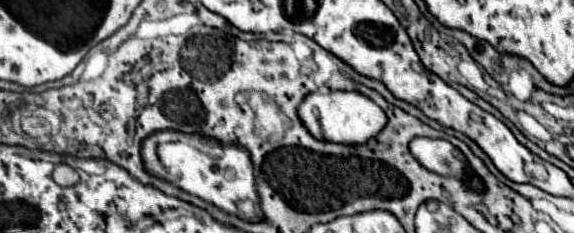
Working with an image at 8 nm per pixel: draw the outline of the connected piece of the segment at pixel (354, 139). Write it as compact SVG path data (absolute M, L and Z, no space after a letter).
M331 90L327 94L311 92L299 106L299 118L313 136L341 144L363 144L371 134L379 134L387 126L387 114L369 96L355 90Z

